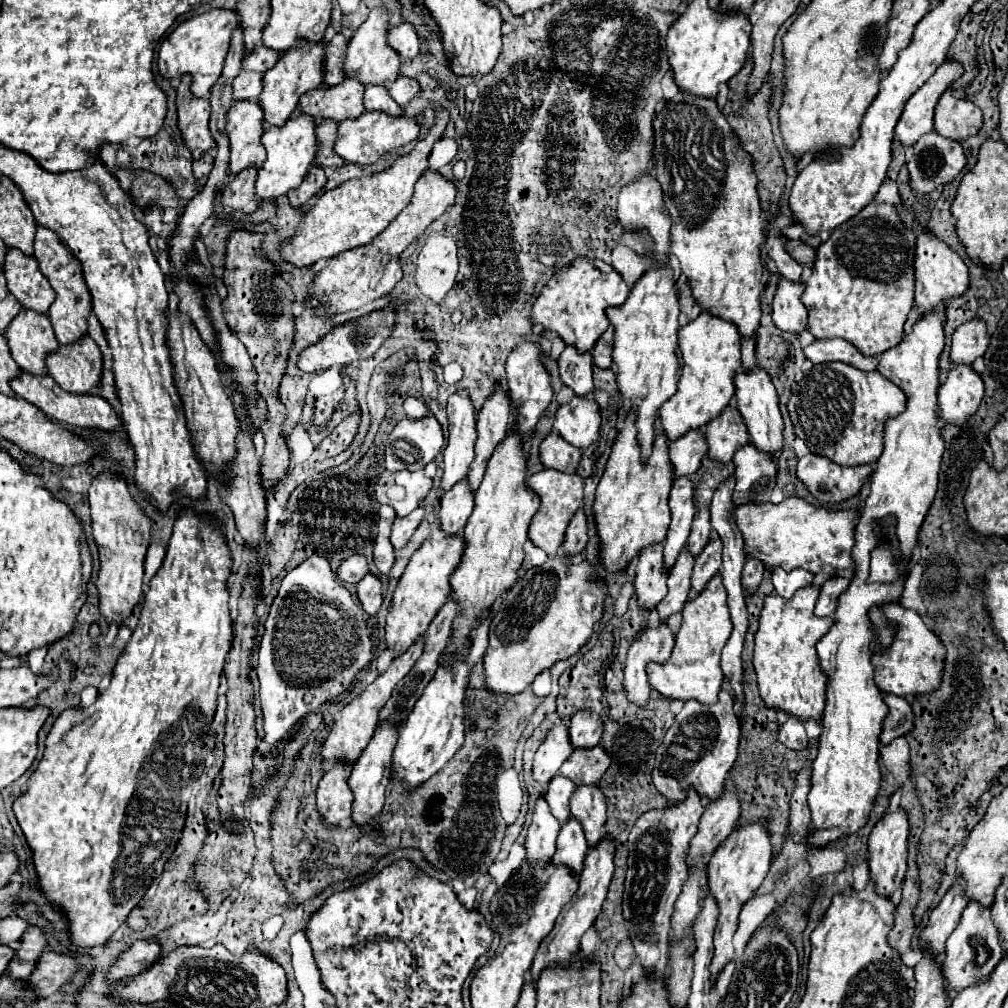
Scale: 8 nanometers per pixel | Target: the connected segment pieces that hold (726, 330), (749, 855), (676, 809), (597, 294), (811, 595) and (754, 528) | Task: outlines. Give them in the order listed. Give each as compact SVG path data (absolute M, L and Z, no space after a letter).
M701 312L679 330L679 350L683 372L677 392L661 406L661 428L669 440L683 436L691 428L705 426L729 404L735 394L735 374L741 368L741 334L733 322Z
M759 822L759 824L745 824L741 828L735 828L717 846L709 862L709 890L717 898L717 904L719 904L719 920L715 928L715 956L711 964L713 980L723 970L723 966L735 956L731 940L737 930L739 912L743 904L753 896L753 892L761 886L763 878L767 876L771 858L773 858L773 852L771 852L771 842L769 842L769 828L765 822Z
M689 788L683 802L675 802L675 806L667 806L663 810L645 812L629 834L629 870L623 892L623 916L631 926L629 938L637 956L641 958L643 968L655 976L665 976L667 972L671 932L669 920L673 914L673 904L689 878L687 852L691 838L697 834L701 814L703 806L699 796Z
M579 256L559 274L555 274L551 278L551 282L547 282L547 286L541 290L541 294L533 306L531 320L533 320L533 324L543 324L545 330L557 332L565 340L565 344L575 344L579 348L579 352L587 352L595 346L593 348L595 366L609 368L613 364L611 356L613 356L615 328L609 328L609 318L607 318L605 310L609 306L623 304L627 300L627 294L629 294L627 282L621 278L621 274L611 264L597 260L597 258Z
M839 576L839 578L825 580L821 586L821 594L819 594L819 586L811 584L803 590L797 590L795 596L789 600L781 596L765 598L761 618L759 618L759 628L755 632L753 666L757 672L761 698L763 702L767 702L767 706L795 714L801 720L821 718L821 712L825 706L825 692L827 692L827 674L819 666L815 644L823 634L829 632L835 620L817 618L817 616L835 616L839 596L847 588L849 588L849 580Z
M791 496L781 504L743 504L735 508L737 526L745 538L745 552L765 562L765 566L783 566L785 570L803 568L811 574L837 576L841 570L855 572L851 550L855 546L855 526L859 508L829 510L815 506L801 496Z

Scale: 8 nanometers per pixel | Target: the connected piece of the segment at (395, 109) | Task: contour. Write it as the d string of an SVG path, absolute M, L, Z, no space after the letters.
M371 84L365 86L365 106L367 110L383 110L393 116L403 114L401 106L389 96L389 90L383 86L371 86Z

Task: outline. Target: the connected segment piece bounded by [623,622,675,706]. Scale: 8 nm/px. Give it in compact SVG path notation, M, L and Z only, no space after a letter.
M659 622L659 626L643 626L633 640L627 662L625 662L625 680L623 686L627 690L627 698L639 706L647 704L651 686L647 680L647 664L649 662L665 662L673 650L675 636L667 622Z

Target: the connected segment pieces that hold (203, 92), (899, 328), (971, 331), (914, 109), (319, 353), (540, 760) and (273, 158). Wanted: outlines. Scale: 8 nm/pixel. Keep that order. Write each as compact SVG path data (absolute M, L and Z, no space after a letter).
M213 8L205 14L187 18L181 22L161 44L159 48L159 72L165 78L175 78L179 74L191 74L193 76L193 92L195 96L209 98L211 86L217 82L223 62L231 44L231 36L235 28L239 26L239 18L235 10L227 8Z
M869 204L855 218L851 218L851 222L837 226L833 230L833 234L829 236L829 240L817 248L817 262L813 266L811 278L805 282L807 288L801 296L801 300L809 312L807 330L815 338L831 338L831 340L815 340L813 344L803 348L805 356L813 364L841 360L845 364L857 366L859 370L875 370L877 358L867 358L867 356L879 356L887 348L893 348L903 340L903 332L905 332L903 326L905 326L909 310L913 306L913 290L915 290L913 244L915 244L915 236L911 234L911 230L907 230L903 226L903 222L899 222L899 214L895 214L895 206Z
M973 318L957 326L951 344L953 364L971 364L977 356L983 356L989 346L987 326L983 318Z
M947 60L939 70L907 100L905 110L895 126L895 136L901 146L911 148L915 142L933 130L933 110L939 96L963 74L963 68L957 62Z
M373 310L371 314L365 314L365 316L357 318L355 322L349 322L347 326L341 326L339 330L333 330L331 334L321 338L315 346L309 346L299 356L299 368L303 372L319 372L319 370L325 370L325 368L339 368L339 366L351 364L355 360L369 358L379 350L379 346L391 334L393 322L395 322L395 316L387 314L387 310Z
M565 720L549 728L545 740L535 752L535 762L533 762L533 776L539 784L547 784L561 768L561 764L569 758L573 752L573 746L569 742L569 732Z
M297 114L295 118L289 118L281 128L279 126L267 126L263 132L263 146L267 150L267 160L259 168L255 192L259 198L277 198L287 194L291 188L299 186L309 170L309 166L315 162L315 156L319 152L319 140L315 134L315 118L309 114Z

